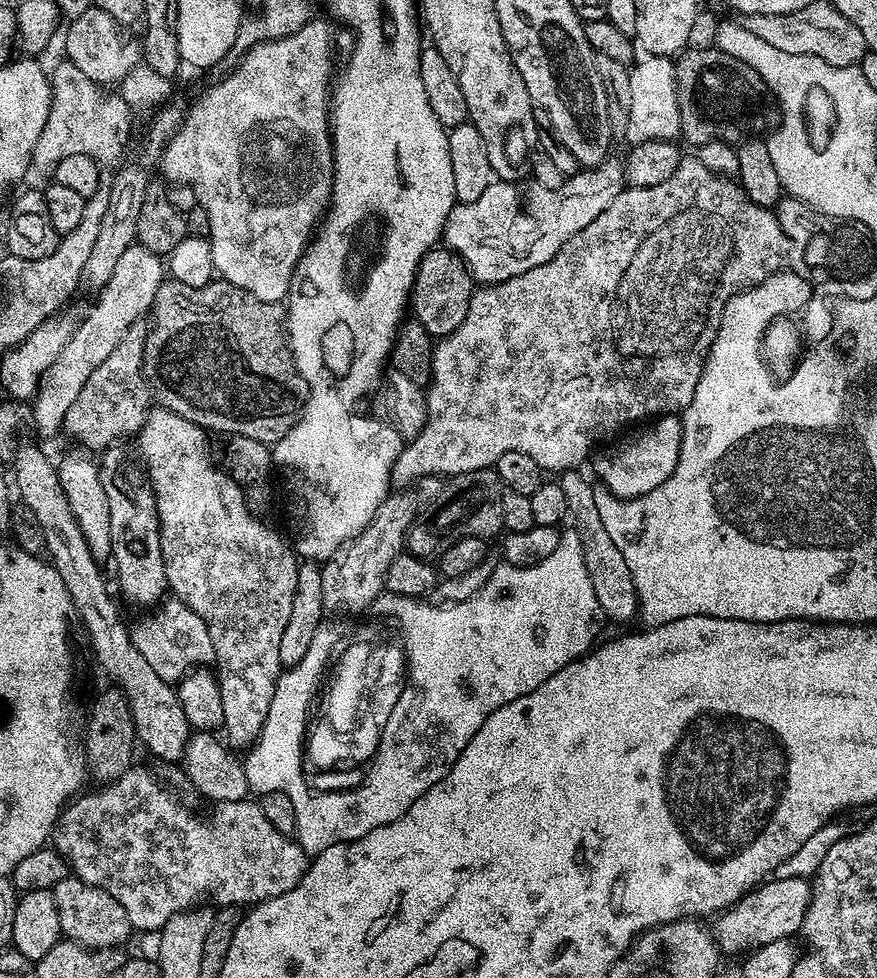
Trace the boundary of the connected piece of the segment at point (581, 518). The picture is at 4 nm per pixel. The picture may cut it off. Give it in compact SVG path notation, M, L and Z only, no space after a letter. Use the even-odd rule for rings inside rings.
M580 470L559 473L558 482L562 486L562 495L566 497L571 527L576 529L582 542L582 558L586 562L586 574L590 574L590 583L594 585L594 598L598 598L601 613L607 619L609 616L614 623L624 624L632 619L635 621L638 616L638 601L630 566L626 566L626 558L622 558L622 553L618 546L614 546L610 534L606 534L598 506L594 506L596 488L582 473Z

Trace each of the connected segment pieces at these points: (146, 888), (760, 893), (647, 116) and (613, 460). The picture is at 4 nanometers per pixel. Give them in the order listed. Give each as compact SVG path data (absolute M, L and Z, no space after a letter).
M133 766L111 784L95 790L97 792L85 791L77 795L61 811L50 840L71 875L90 886L106 890L106 894L110 894L110 898L116 899L122 910L126 910L126 918L130 918L137 933L159 933L174 914L195 909L196 900L203 896L209 896L216 906L255 906L262 900L286 894L298 886L310 863L309 853L292 836L283 836L270 826L270 822L266 822L266 816L255 799L216 804L212 821L207 824L186 805L179 804L176 801L179 799L149 769L147 772L144 768Z
M779 876L763 881L751 892L746 892L731 908L715 917L714 939L721 953L743 953L761 944L795 937L795 932L797 935L803 929L808 903L812 900L811 883L800 876Z
M645 55L631 65L630 118L626 140L629 145L651 140L675 141L680 136L680 111L676 97L676 66L669 57Z
M656 418L651 424L651 428L644 432L645 436L636 436L633 440L626 441L624 447L606 453L596 464L596 472L600 475L599 483L622 500L632 500L654 490L662 482L666 482L666 478L674 474L674 466L678 466L678 454L684 433L683 423L676 418Z

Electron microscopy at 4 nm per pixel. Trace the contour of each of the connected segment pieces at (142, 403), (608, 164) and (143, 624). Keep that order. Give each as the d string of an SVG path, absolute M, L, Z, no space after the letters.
M147 323L132 324L102 366L86 378L86 386L82 386L82 394L74 398L74 406L66 410L63 431L69 432L78 443L85 444L80 445L85 449L103 450L115 445L122 436L139 433L140 427L148 421L154 397L144 377L144 340L147 336Z
M605 159L597 168L577 170L573 176L564 179L562 186L547 188L541 184L529 183L529 188L524 192L524 205L520 205L520 192L515 183L510 180L493 179L486 191L474 202L461 204L457 202L450 210L448 220L444 224L442 240L451 251L455 252L468 268L473 281L477 285L487 286L497 284L503 280L514 278L518 274L526 274L526 270L534 270L534 266L542 266L578 234L578 230L586 230L618 194L622 194L626 187L624 166L619 159Z
M175 598L163 601L149 616L144 616L130 631L134 646L138 646L138 654L150 662L154 674L170 685L177 685L184 676L197 666L208 666L216 659L214 642L210 638L210 630L206 630L206 622L186 606L186 602Z

